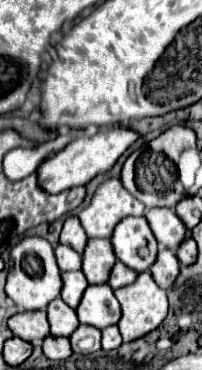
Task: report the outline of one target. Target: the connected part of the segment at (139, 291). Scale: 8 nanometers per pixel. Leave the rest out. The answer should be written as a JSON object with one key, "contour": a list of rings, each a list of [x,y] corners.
{"contour":[[[151,272],[139,274],[135,284],[115,290],[115,296],[123,310],[123,316],[117,324],[123,342],[143,338],[145,334],[153,332],[167,316],[167,292],[157,286]]]}

